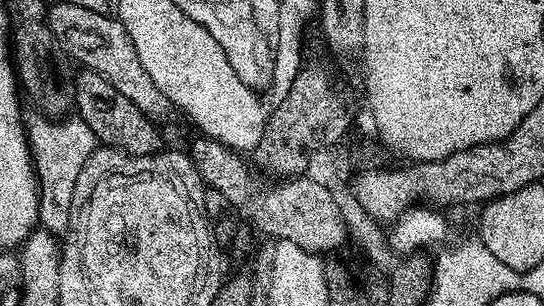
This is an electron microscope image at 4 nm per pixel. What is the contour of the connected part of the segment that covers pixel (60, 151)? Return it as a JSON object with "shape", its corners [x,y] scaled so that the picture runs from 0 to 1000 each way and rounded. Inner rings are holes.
{"shape":[[[75,369],[61,373],[50,373],[44,399],[55,507],[63,520],[63,569],[70,575],[70,725],[103,775],[114,775],[127,748],[140,585],[147,578],[147,552],[154,552],[154,526],[169,513],[176,458],[169,422],[142,386],[121,382],[108,395]]]}

